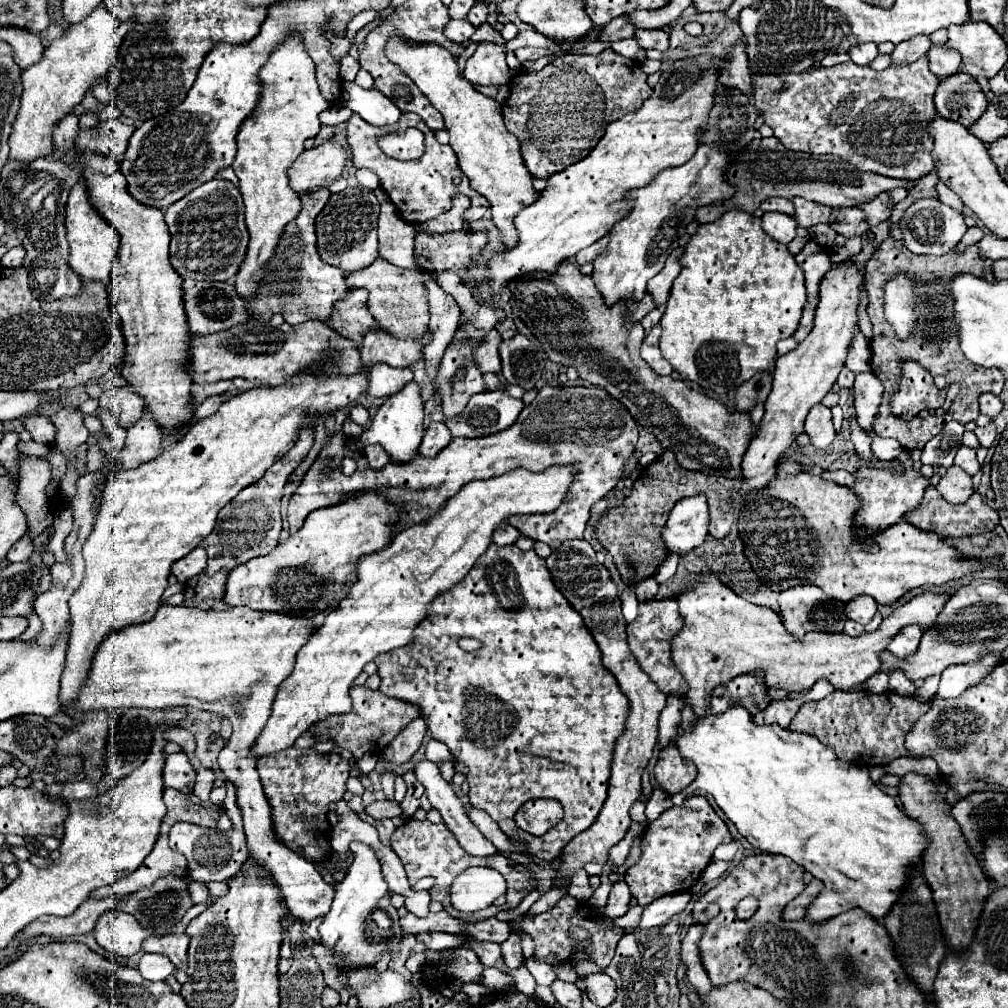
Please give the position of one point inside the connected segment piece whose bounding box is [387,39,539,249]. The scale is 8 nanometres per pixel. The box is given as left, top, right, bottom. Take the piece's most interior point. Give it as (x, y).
(488, 154)

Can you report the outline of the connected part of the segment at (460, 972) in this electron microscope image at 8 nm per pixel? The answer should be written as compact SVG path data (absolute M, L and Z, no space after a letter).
M461 947L453 953L455 953L455 959L445 967L449 971L449 975L459 979L461 983L481 983L485 967L481 965L479 957L465 947Z

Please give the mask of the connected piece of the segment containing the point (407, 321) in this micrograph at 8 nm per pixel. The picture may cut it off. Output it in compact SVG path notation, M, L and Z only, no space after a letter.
M377 259L373 265L347 275L349 287L363 287L369 291L369 311L381 323L381 327L397 339L421 339L429 329L429 305L423 275L417 269L401 269L385 259Z

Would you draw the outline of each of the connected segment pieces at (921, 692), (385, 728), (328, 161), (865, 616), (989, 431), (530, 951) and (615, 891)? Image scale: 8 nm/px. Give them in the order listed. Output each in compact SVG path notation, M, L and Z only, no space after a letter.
M934 675L925 679L922 687L914 694L918 701L930 701L935 697L940 681L940 675Z
M351 687L353 711L345 715L331 715L321 723L313 725L311 731L319 731L321 741L335 741L341 749L349 749L355 759L361 759L363 753L383 753L383 749L403 731L413 719L421 717L421 709L413 703L393 699L383 695L381 691L371 691L367 687Z
M327 141L319 147L305 149L287 169L289 187L297 195L329 187L329 183L341 177L345 161L347 161L347 149L343 149L341 143Z
M857 597L857 599L849 601L849 605L845 605L847 617L861 625L867 625L873 619L875 611L877 611L877 601L869 599L869 597Z
M989 423L985 427L975 427L975 435L983 447L991 447L995 441L995 423Z
M511 926L511 930L516 932L521 937L521 946L523 951L523 956L525 959L534 956L535 946L531 937L525 933L523 933L518 927Z
M625 881L614 883L609 893L604 915L611 919L623 916L628 911L630 899L631 893Z

